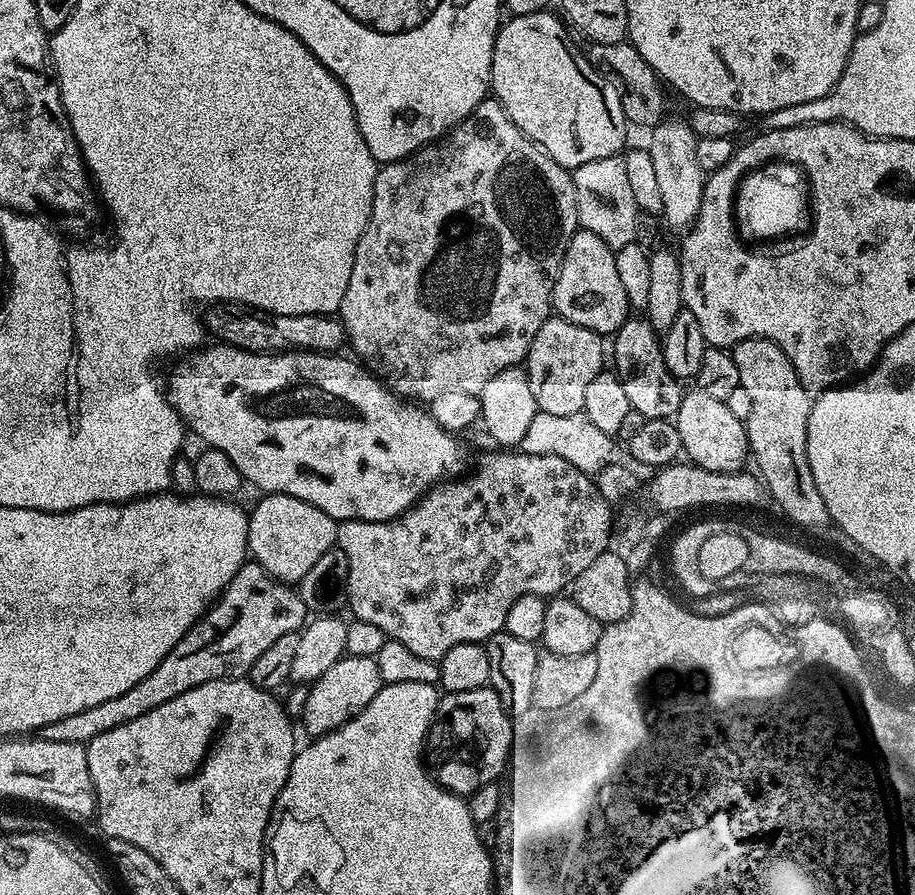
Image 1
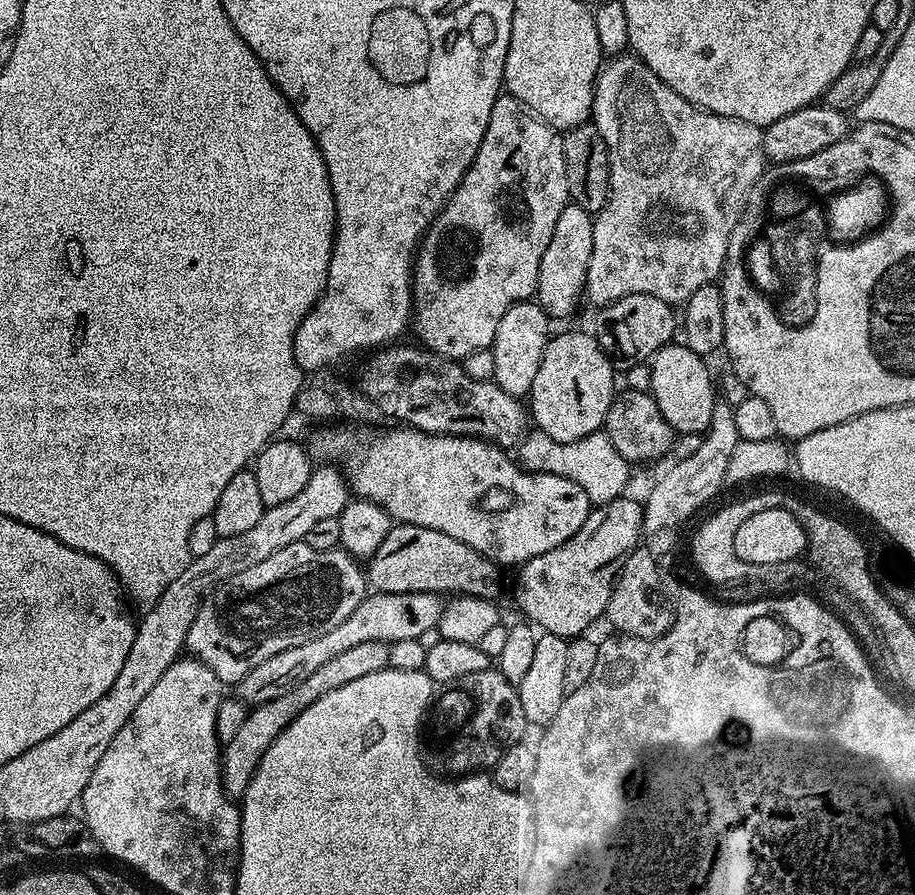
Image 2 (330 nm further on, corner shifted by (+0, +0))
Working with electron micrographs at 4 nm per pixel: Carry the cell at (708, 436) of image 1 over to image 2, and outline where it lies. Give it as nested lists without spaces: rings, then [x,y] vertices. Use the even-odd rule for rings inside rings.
[[[682,342],[670,343],[666,345],[666,347],[658,349],[655,356],[652,357],[650,361],[650,369],[652,368],[652,373],[650,373],[648,376],[649,382],[652,383],[652,385],[650,385],[650,391],[653,398],[655,398],[658,402],[658,410],[662,410],[662,418],[666,418],[666,422],[670,422],[673,433],[679,434],[681,432],[698,432],[703,434],[707,432],[708,427],[710,426],[710,418],[714,414],[714,406],[716,405],[716,401],[718,399],[718,388],[714,383],[714,376],[712,380],[712,372],[710,369],[708,369],[708,364],[709,361],[705,359],[705,357],[694,354],[694,350],[690,350]]]

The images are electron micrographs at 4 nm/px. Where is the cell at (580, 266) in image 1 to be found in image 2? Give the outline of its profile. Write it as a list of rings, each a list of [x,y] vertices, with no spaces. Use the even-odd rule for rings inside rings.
[[[573,202],[568,203],[562,214],[558,214],[558,222],[554,225],[554,238],[550,238],[546,254],[542,254],[534,300],[553,321],[574,315],[580,300],[582,304],[585,299],[586,270],[590,266],[590,254],[594,250],[593,219],[593,213]]]

